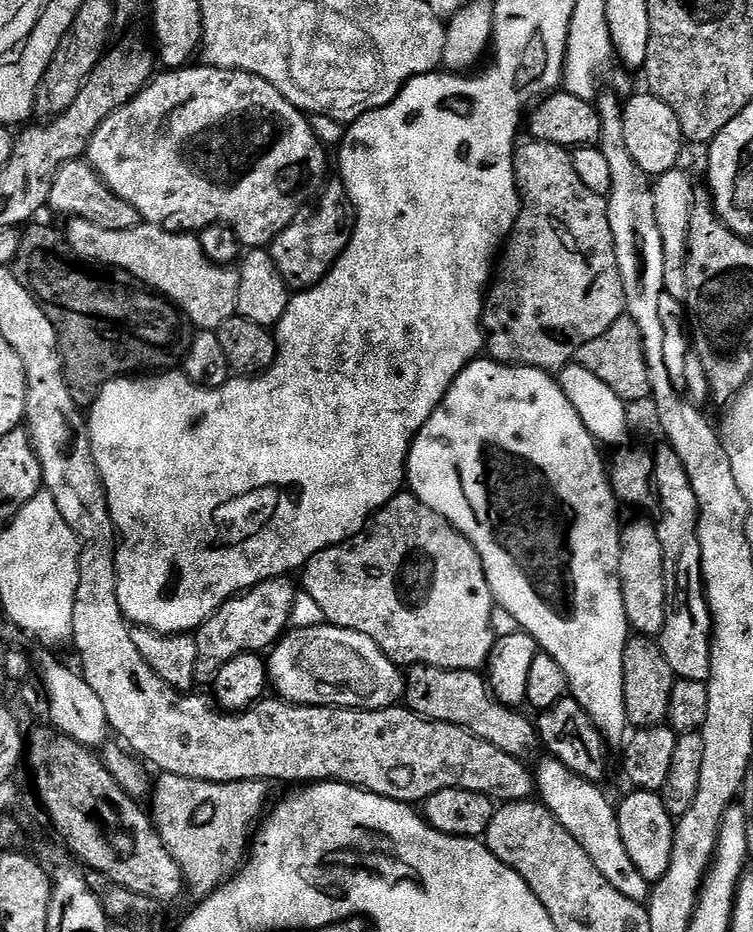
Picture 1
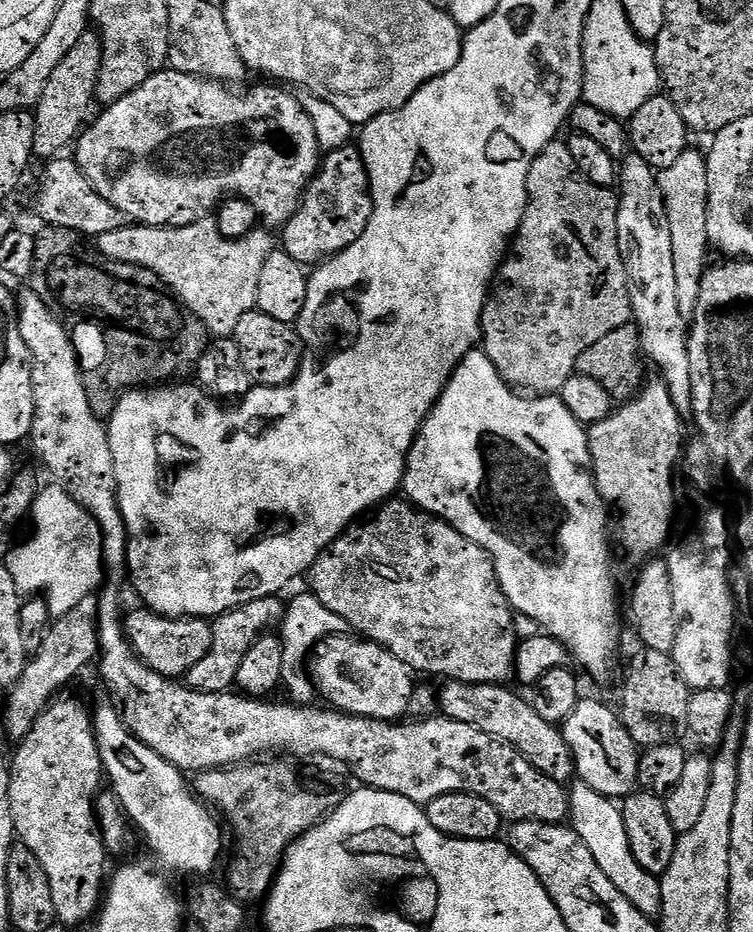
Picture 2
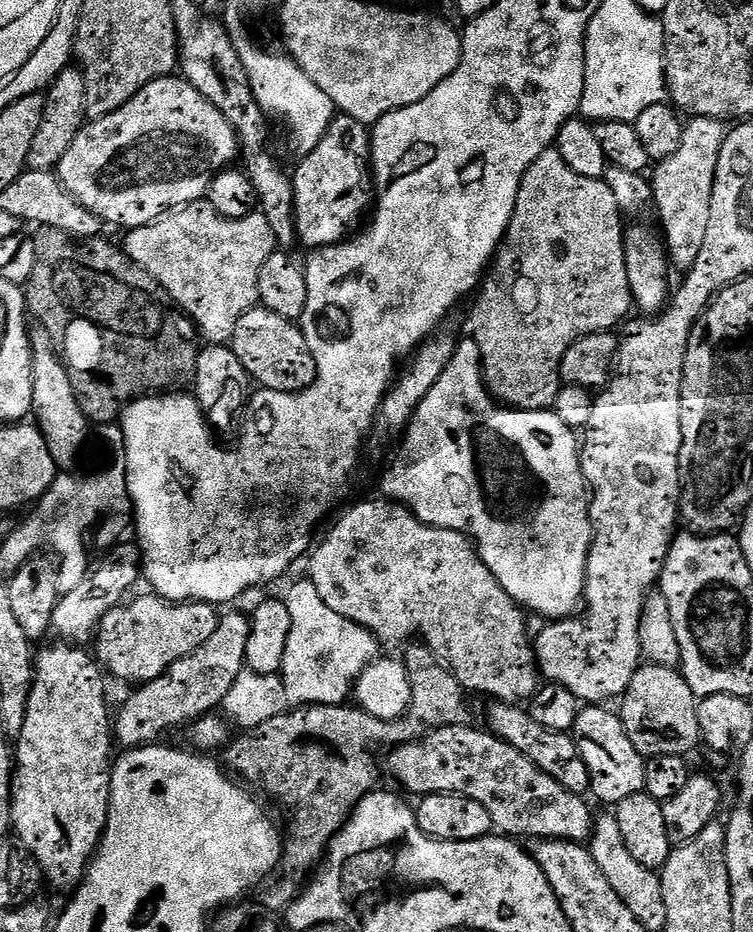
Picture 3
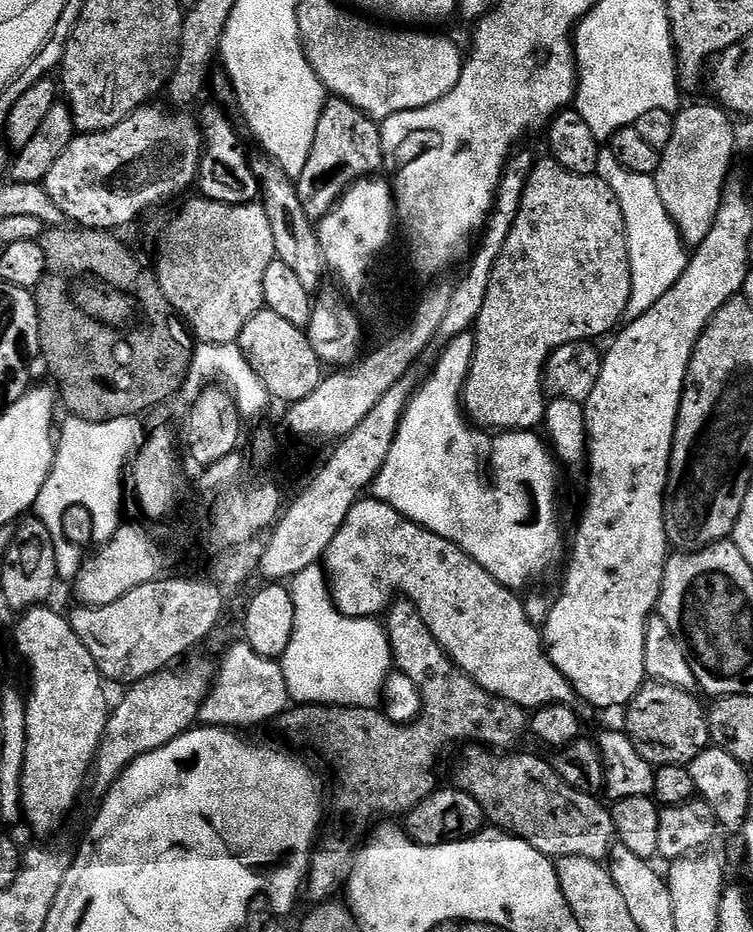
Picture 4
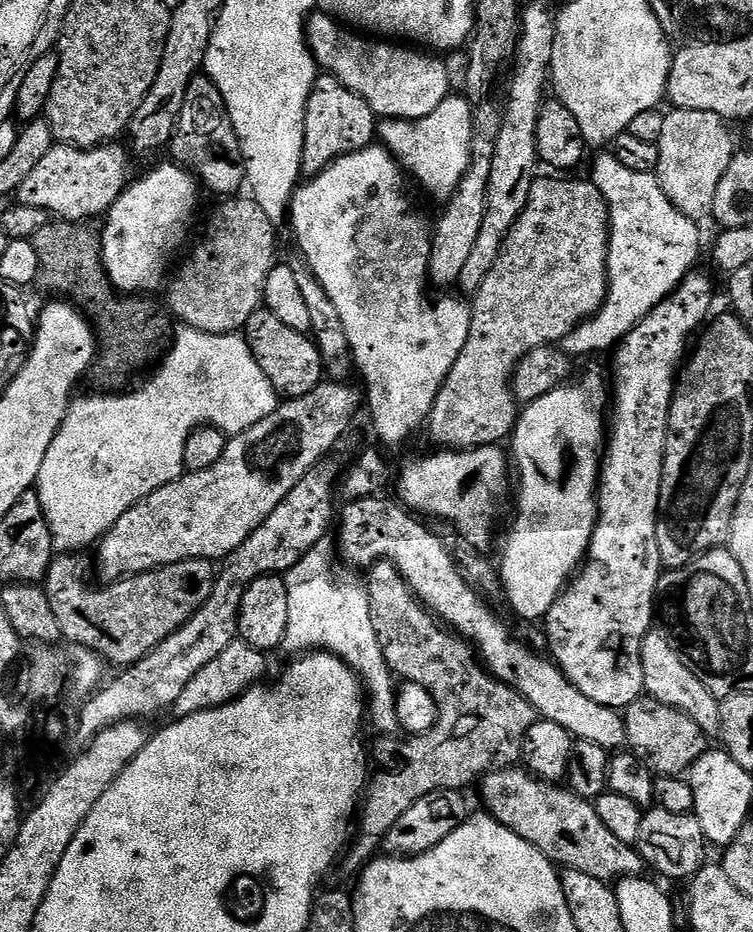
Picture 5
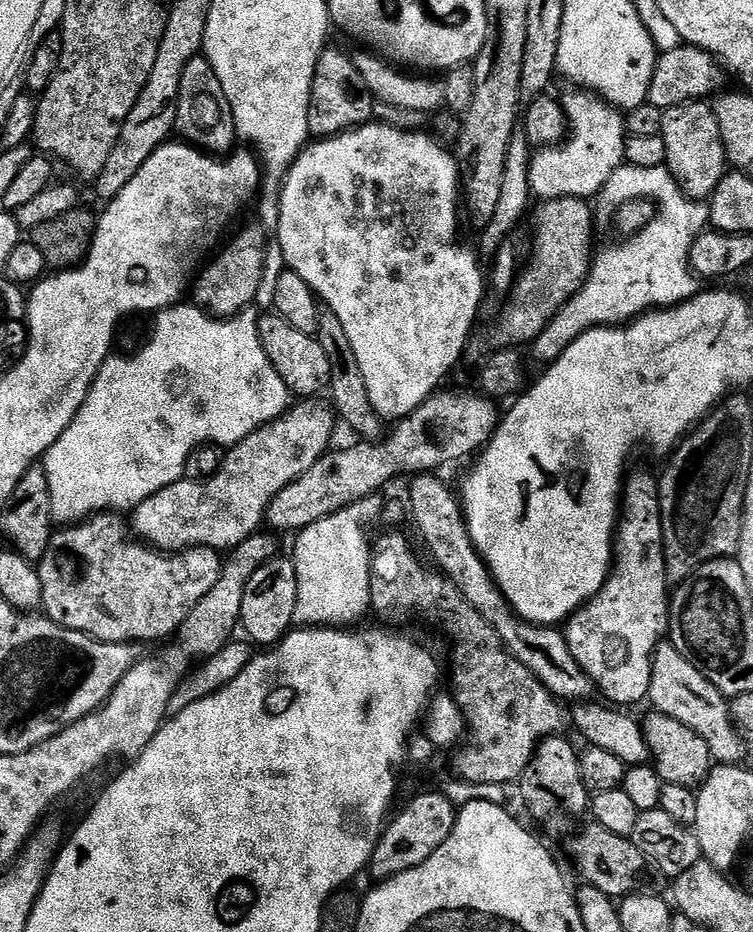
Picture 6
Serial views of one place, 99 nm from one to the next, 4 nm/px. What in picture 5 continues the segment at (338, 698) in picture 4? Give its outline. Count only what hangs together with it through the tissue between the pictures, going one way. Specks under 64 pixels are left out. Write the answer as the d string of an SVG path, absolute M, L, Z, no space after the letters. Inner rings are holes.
M328 538L320 540L284 576L288 597L283 651L307 654L313 650L323 650L346 661L366 689L366 708L370 713L371 727L373 724L381 732L381 737L399 737L402 729L392 684L393 669L380 648L378 634L374 634L374 622L370 622L368 589L363 579L355 580L336 569L338 552L333 541L332 544L330 541Z

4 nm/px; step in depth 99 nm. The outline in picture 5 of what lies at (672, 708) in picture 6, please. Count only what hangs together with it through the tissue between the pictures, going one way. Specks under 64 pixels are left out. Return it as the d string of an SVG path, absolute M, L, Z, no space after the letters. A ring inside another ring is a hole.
M653 626L640 642L640 661L644 671L644 691L649 697L674 707L698 724L706 737L712 738L720 730L720 700L692 673L673 637L663 627Z

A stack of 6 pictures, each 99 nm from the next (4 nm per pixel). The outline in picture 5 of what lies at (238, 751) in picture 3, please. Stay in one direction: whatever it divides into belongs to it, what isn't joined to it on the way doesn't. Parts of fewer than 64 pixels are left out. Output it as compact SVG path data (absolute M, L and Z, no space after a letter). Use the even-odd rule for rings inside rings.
M379 560L366 572L366 587L370 602L370 622L374 622L374 634L378 634L380 648L388 659L404 675L407 682L418 682L418 686L426 686L436 703L436 724L428 732L420 736L409 735L407 738L388 738L384 743L384 772L371 777L358 809L358 832L360 828L360 848L347 853L343 861L348 872L355 873L368 863L368 852L379 845L384 835L418 802L418 798L426 798L426 794L434 794L438 790L467 789L467 784L475 785L477 781L490 772L502 768L519 765L524 750L526 730L534 726L538 714L534 706L501 680L494 679L476 655L476 649L464 639L449 630L436 616L424 606L412 591L402 574L388 560Z

